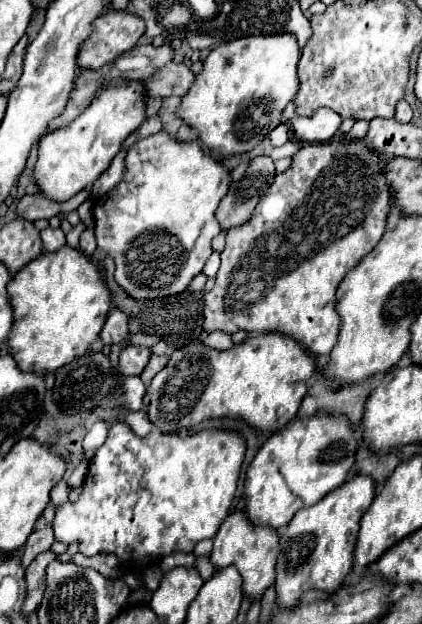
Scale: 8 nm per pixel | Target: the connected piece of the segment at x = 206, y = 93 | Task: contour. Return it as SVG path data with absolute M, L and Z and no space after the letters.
M289 32L247 36L247 38L231 40L227 44L219 44L209 52L201 74L197 74L195 84L183 98L179 116L199 132L199 140L213 154L233 156L233 154L249 152L257 144L261 144L269 136L269 132L273 132L283 122L285 106L297 96L299 58L301 58L301 48L297 46L297 38Z

